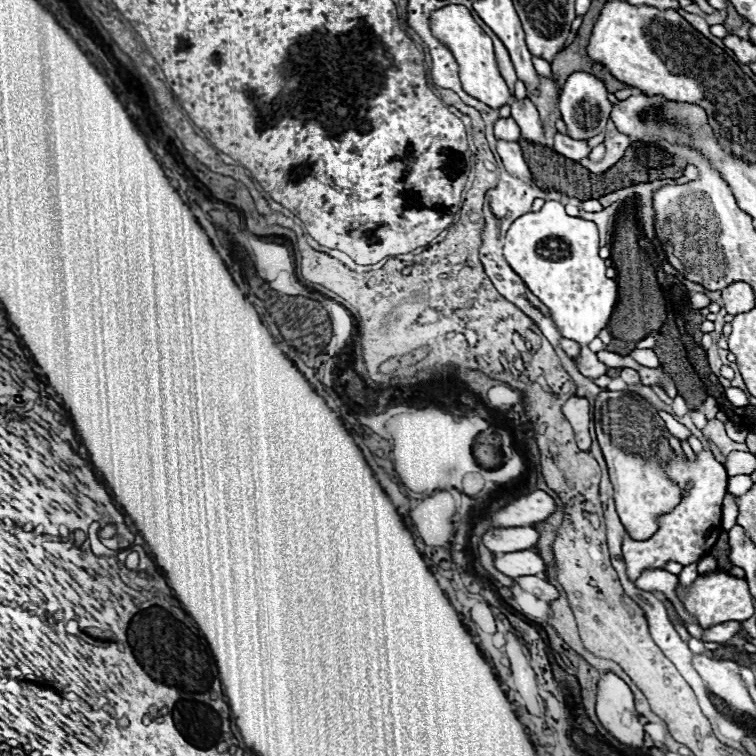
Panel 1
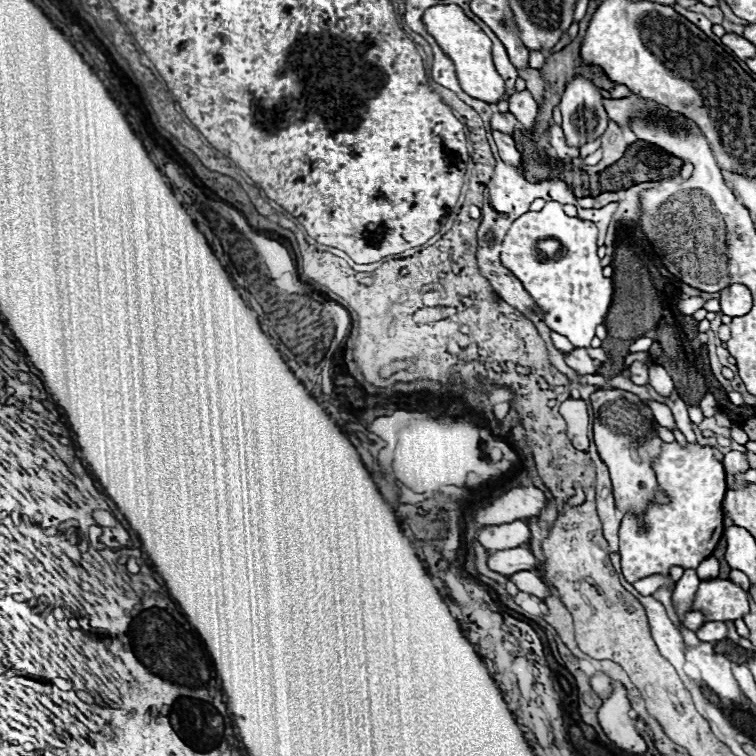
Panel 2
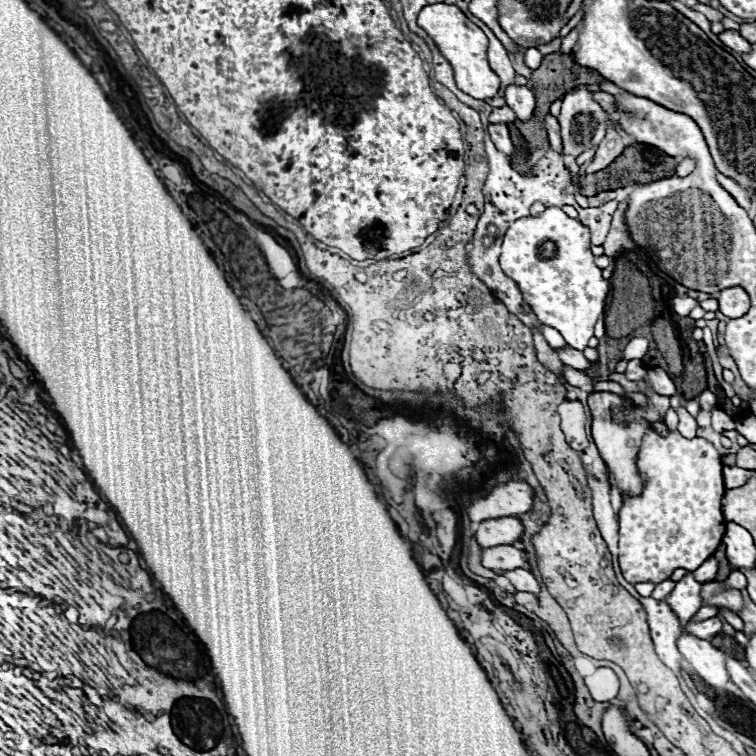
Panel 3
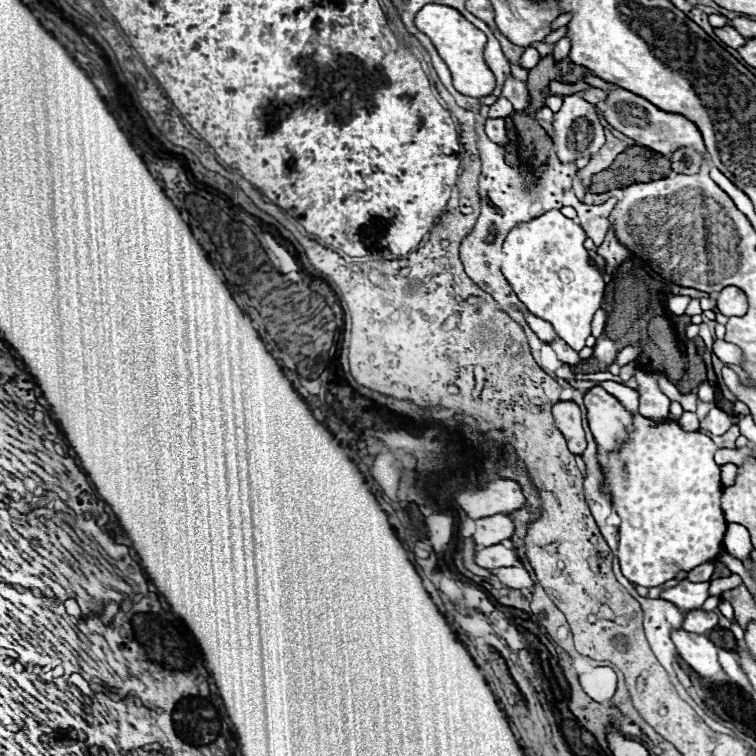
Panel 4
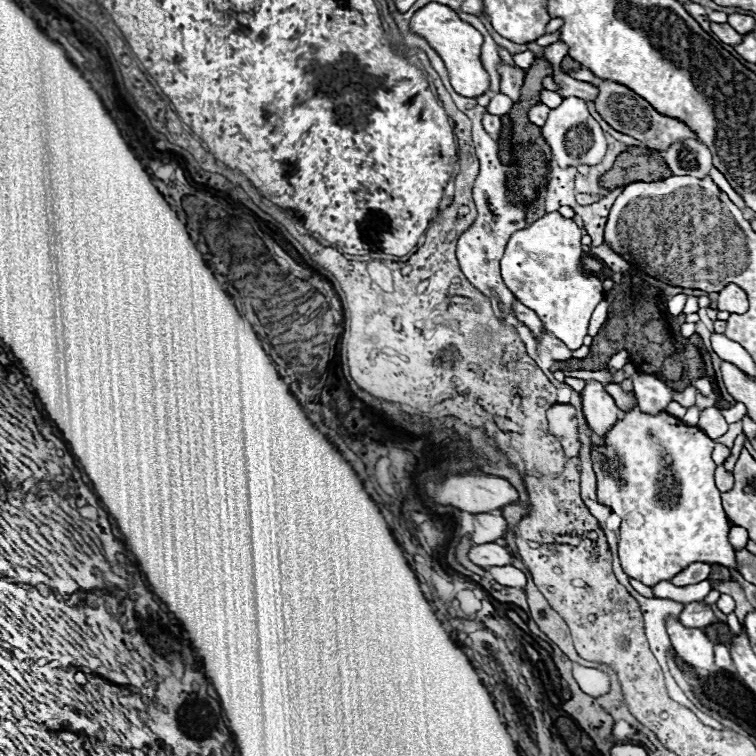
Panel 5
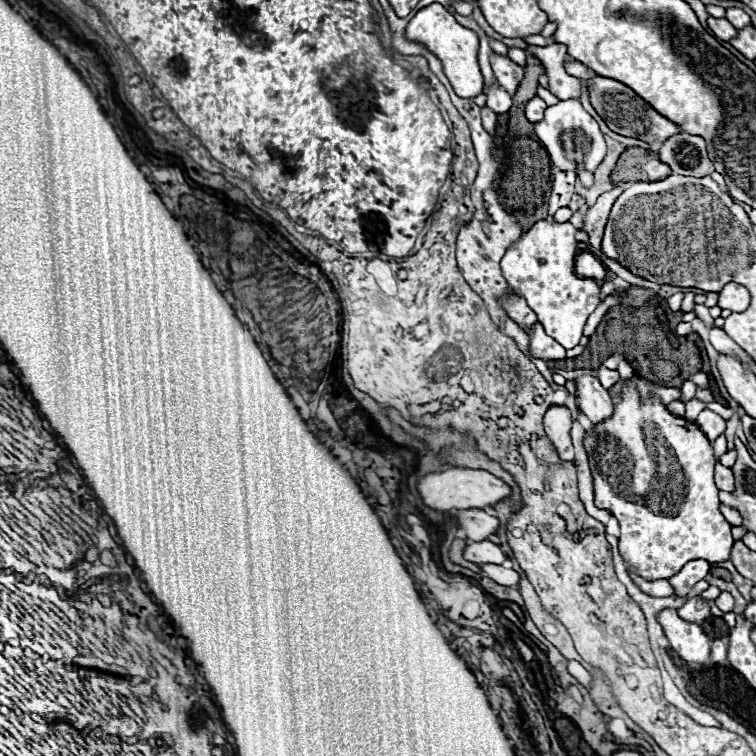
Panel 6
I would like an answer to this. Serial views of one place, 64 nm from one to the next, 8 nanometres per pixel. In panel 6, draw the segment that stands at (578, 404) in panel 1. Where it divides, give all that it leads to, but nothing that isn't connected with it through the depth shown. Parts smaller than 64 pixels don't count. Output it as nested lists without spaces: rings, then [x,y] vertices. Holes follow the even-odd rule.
[[[550,406],[548,412],[544,414],[544,432],[552,442],[556,454],[566,462],[574,460],[570,426],[572,426],[572,416],[570,416],[570,410],[566,410],[564,406]]]

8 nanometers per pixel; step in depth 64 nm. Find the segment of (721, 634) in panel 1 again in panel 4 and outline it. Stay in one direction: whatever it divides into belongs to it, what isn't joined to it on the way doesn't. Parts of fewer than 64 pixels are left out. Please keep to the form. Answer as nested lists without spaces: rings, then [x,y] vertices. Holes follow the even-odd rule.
[[[702,608],[690,610],[684,614],[682,628],[694,634],[708,634],[714,626],[718,626],[718,616],[714,612],[704,612]]]

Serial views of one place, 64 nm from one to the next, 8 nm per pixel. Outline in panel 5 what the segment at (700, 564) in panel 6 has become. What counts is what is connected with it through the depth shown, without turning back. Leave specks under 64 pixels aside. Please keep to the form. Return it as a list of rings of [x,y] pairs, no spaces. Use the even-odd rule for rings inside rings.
[[[692,562],[680,574],[676,574],[670,582],[676,586],[692,585],[692,582],[708,578],[708,572],[710,572],[710,564],[706,564],[706,562]]]

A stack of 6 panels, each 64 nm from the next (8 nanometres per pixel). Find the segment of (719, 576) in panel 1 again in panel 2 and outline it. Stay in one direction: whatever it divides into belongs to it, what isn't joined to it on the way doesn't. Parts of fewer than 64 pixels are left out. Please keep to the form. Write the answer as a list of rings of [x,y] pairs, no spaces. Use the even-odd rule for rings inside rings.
[[[702,580],[694,598],[694,610],[706,612],[706,620],[738,620],[750,612],[748,592],[730,580]]]

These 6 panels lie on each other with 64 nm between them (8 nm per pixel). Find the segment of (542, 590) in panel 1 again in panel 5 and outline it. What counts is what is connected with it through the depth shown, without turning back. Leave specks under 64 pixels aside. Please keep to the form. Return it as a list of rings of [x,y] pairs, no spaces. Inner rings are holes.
[[[490,566],[488,574],[502,586],[510,586],[510,588],[526,586],[526,574],[514,566]]]

